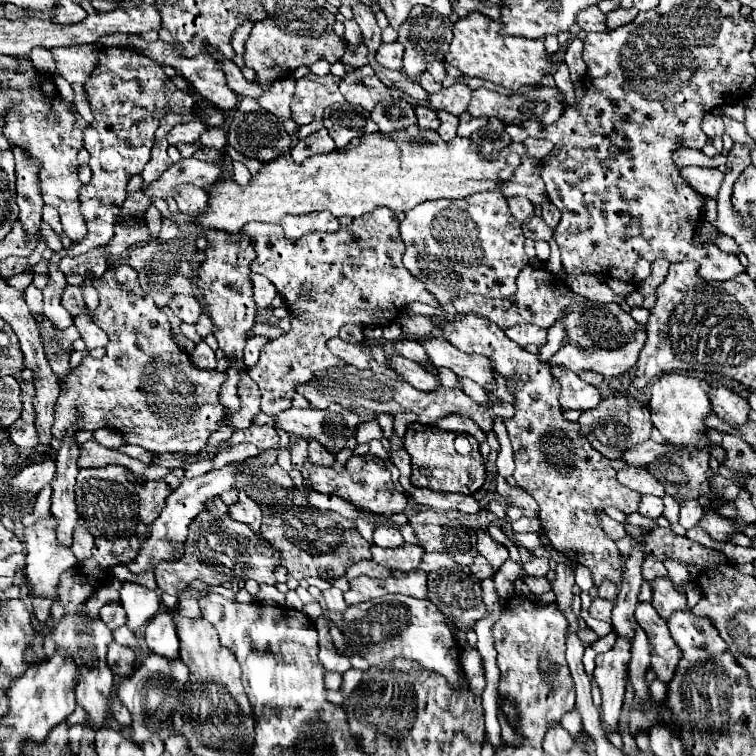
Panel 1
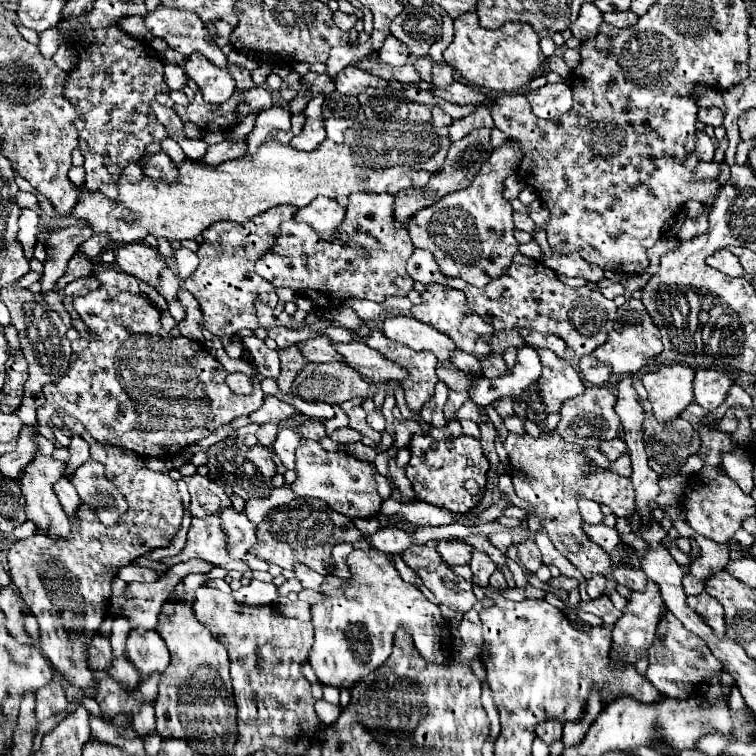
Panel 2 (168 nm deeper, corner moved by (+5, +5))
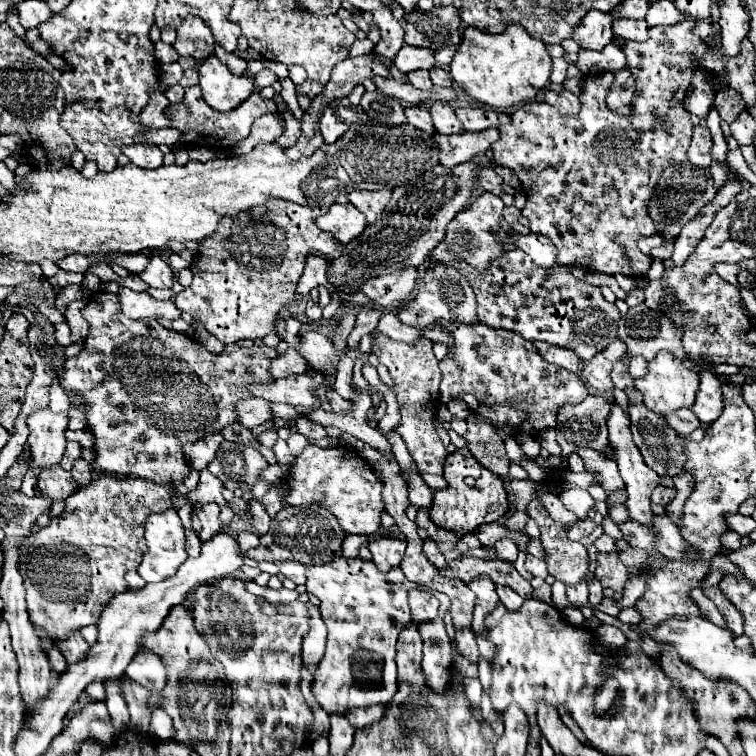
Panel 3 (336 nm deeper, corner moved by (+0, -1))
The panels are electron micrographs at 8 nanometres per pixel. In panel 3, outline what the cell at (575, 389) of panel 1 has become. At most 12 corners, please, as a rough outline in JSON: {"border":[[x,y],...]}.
{"border":[[450,326],[442,402],[506,434],[556,426],[578,374],[520,334]]}

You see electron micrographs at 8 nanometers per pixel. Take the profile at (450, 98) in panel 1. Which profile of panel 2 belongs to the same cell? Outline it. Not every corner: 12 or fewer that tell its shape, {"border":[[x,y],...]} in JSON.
{"border":[[433,62],[433,86],[447,88],[453,68]]}

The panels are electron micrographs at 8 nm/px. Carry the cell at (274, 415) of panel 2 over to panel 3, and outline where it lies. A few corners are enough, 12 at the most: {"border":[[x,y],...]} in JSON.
{"border":[[250,398],[238,404],[238,422],[252,430],[272,420],[272,402]]}

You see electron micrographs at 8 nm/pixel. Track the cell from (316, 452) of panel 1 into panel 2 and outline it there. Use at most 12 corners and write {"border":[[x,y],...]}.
{"border":[[301,420],[303,438],[321,440],[325,424],[321,420]]}

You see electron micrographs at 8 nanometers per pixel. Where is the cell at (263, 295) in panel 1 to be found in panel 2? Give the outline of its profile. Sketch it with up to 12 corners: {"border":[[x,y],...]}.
{"border":[[257,302],[259,326],[265,330],[277,324],[273,310]]}

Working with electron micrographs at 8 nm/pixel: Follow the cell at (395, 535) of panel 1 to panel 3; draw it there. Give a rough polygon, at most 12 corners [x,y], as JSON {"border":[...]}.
{"border":[[376,538],[368,544],[380,570],[402,562],[406,542]]}

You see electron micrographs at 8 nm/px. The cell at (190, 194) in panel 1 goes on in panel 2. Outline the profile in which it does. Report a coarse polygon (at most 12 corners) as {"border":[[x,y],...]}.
{"border":[[165,152],[145,154],[145,174],[173,180],[175,164]]}

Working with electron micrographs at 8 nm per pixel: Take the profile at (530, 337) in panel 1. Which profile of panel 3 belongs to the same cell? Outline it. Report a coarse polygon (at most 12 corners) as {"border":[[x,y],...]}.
{"border":[[534,342],[548,362],[570,372],[578,370],[580,360],[572,350]]}

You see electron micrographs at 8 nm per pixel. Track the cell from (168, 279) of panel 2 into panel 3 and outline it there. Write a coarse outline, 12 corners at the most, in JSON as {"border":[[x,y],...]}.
{"border":[[152,256],[140,278],[152,288],[172,288],[174,270]]}

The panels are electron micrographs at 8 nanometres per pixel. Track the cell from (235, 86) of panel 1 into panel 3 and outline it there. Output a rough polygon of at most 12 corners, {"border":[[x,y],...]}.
{"border":[[198,16],[176,28],[172,48],[196,60],[214,54],[214,36]]}

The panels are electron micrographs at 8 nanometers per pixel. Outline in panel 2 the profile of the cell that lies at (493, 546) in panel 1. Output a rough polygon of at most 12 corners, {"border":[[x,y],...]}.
{"border":[[475,550],[471,566],[473,586],[489,586],[497,568],[487,554]]}

